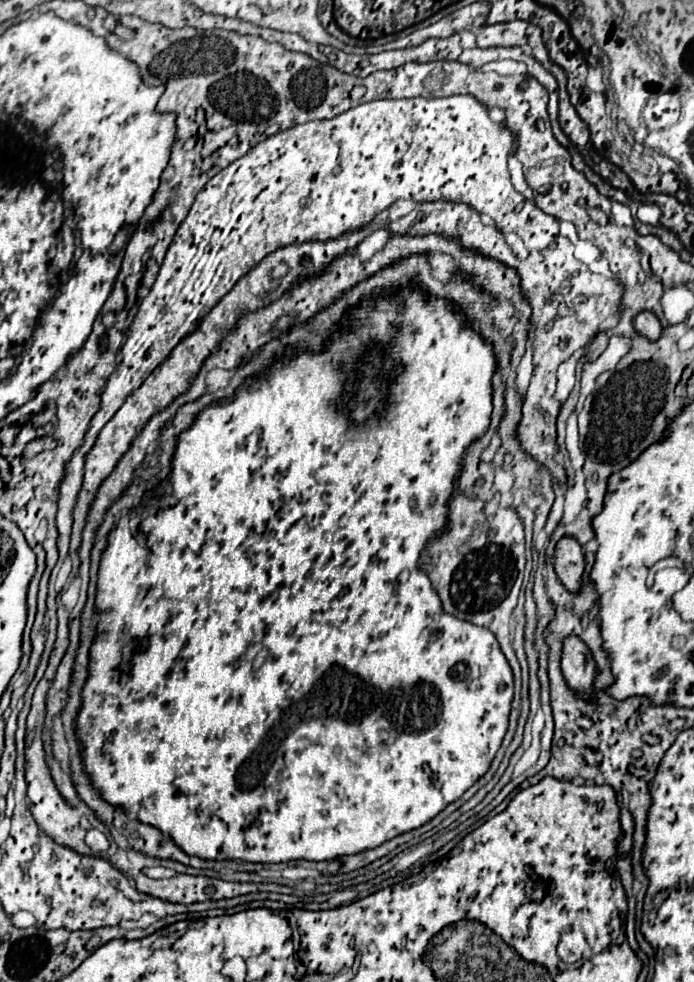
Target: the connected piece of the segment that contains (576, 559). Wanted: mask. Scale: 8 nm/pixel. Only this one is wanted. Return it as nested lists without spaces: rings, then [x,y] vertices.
[[[569,536],[561,538],[557,544],[555,570],[569,592],[577,594],[581,590],[581,576],[585,572],[585,556],[581,546]]]

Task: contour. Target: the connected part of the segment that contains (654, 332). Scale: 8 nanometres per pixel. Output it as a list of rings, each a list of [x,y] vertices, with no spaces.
[[[641,312],[637,314],[635,318],[635,330],[645,336],[647,340],[655,342],[661,338],[661,332],[663,332],[663,326],[659,322],[659,318],[653,314],[653,312]]]

